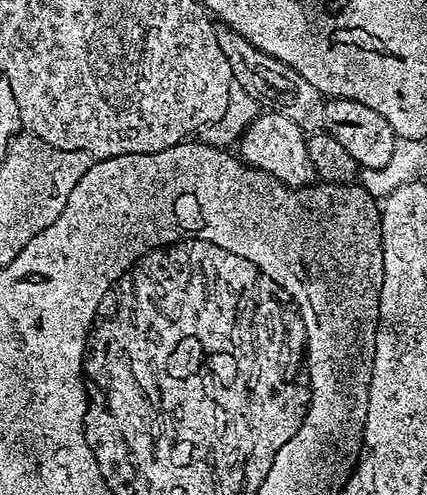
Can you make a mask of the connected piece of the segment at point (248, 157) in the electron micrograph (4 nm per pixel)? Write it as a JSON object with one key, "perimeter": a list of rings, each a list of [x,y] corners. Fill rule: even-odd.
{"perimeter":[[[260,114],[249,124],[248,129],[240,136],[238,141],[238,156],[241,161],[249,169],[255,170],[265,177],[276,181],[277,185],[285,188],[302,188],[311,185],[314,180],[313,168],[308,153],[306,143],[306,134],[298,126],[294,126],[294,122],[290,122],[290,118],[282,118],[280,114]]]}

